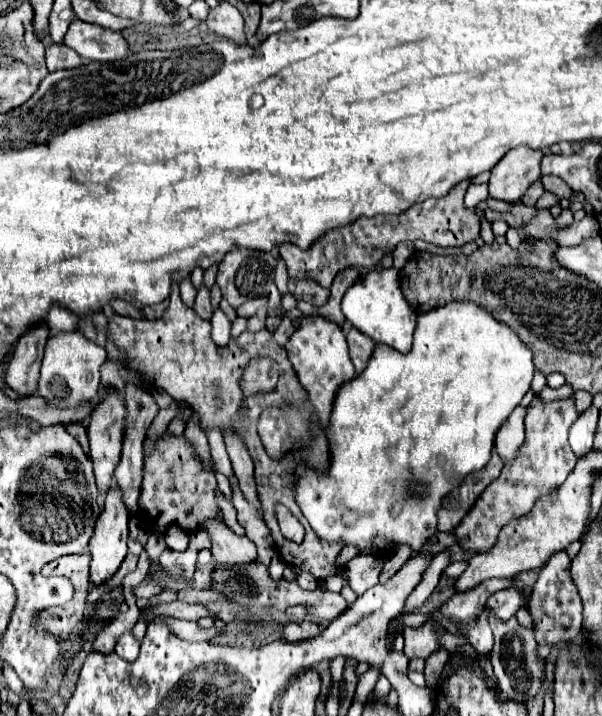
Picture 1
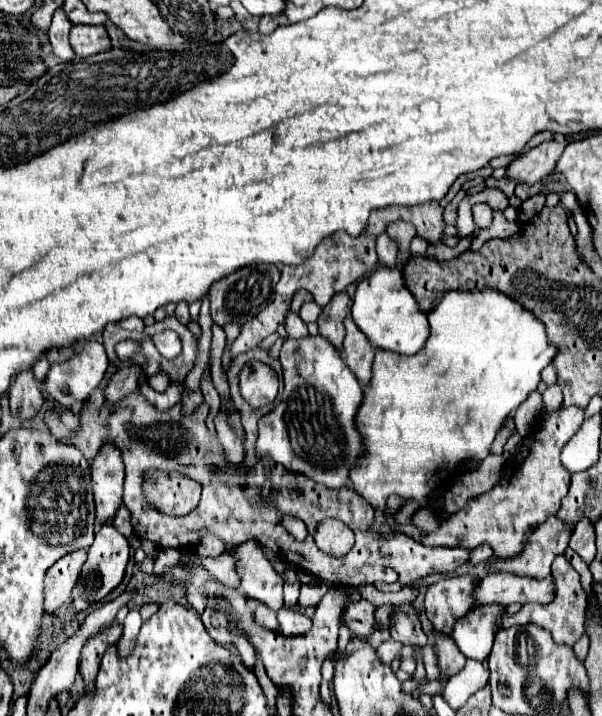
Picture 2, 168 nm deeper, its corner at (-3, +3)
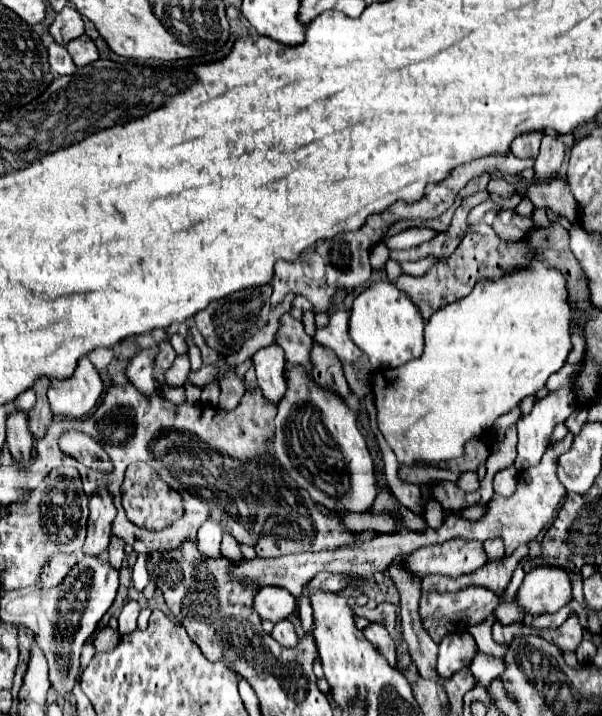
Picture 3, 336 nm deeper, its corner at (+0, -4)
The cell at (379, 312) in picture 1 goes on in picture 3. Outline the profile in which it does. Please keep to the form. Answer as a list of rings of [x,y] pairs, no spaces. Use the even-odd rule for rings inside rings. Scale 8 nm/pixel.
[[[376,282],[356,296],[350,314],[350,338],[370,358],[374,370],[396,368],[424,350],[424,320],[418,308],[390,282]]]

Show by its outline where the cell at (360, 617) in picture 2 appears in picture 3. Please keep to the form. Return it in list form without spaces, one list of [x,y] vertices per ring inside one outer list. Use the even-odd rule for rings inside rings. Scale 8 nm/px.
[[[376,622],[368,624],[368,626],[364,628],[364,636],[366,636],[366,638],[372,642],[372,646],[388,660],[390,666],[396,664],[396,646],[394,646],[390,634],[386,632],[386,628],[384,628],[382,624],[376,624]]]

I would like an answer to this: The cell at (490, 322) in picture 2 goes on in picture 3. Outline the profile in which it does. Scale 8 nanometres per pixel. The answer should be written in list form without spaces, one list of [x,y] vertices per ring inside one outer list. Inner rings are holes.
[[[532,260],[528,268],[518,270],[514,274],[510,274],[510,276],[502,276],[498,280],[484,280],[468,296],[456,300],[454,304],[446,304],[444,308],[436,310],[432,314],[432,318],[428,320],[426,328],[424,328],[424,338],[426,338],[424,354],[420,358],[408,362],[408,364],[402,364],[400,368],[376,370],[374,376],[372,376],[372,390],[374,390],[378,430],[382,432],[382,436],[390,444],[390,448],[394,450],[394,454],[398,458],[398,464],[400,466],[436,466],[438,468],[440,462],[450,462],[454,458],[464,456],[464,444],[468,440],[482,438],[490,430],[490,426],[494,424],[496,418],[500,418],[502,414],[516,408],[522,402],[522,398],[534,396],[540,388],[544,388],[548,376],[558,372],[566,364],[566,356],[568,356],[568,352],[572,348],[572,342],[570,342],[570,306],[566,302],[564,276],[556,268],[552,268],[552,266],[544,264],[544,262]]]

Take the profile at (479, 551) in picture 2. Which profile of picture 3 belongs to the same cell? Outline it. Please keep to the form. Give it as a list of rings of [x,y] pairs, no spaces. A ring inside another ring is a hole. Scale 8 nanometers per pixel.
[[[500,538],[486,540],[486,542],[484,542],[484,550],[486,550],[486,558],[488,558],[488,562],[504,556],[504,544],[502,544]]]

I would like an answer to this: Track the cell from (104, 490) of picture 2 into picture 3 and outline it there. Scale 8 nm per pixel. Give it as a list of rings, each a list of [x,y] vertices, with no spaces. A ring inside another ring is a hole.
[[[100,486],[98,492],[90,496],[90,518],[84,554],[102,554],[108,548],[114,518],[116,518],[114,496],[108,492],[106,486]]]

